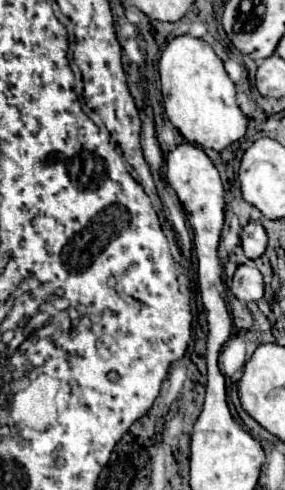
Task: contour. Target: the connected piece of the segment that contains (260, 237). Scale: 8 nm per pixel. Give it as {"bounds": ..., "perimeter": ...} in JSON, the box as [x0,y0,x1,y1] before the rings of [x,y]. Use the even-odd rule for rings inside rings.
{"bounds":[241,222,267,260],"perimeter":[[[251,222],[243,228],[241,242],[243,242],[245,256],[251,260],[257,260],[267,248],[267,232],[259,222]]]}

